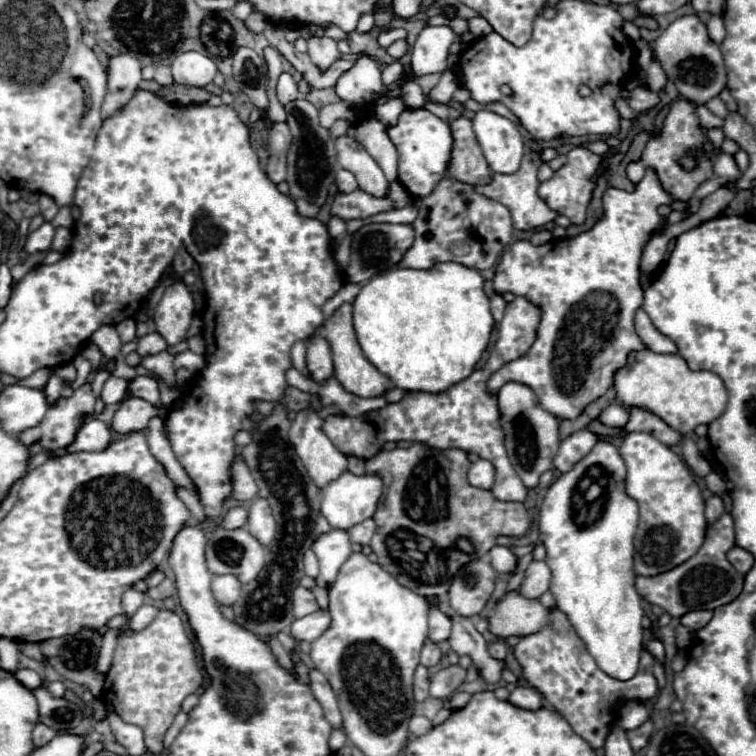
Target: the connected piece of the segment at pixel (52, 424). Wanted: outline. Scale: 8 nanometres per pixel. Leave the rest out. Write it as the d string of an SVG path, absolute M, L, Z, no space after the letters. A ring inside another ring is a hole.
M86 383L86 385L78 387L72 393L72 397L58 399L52 405L48 405L44 419L36 427L30 427L30 429L24 429L22 433L18 433L16 439L26 447L40 443L42 449L46 449L46 451L66 447L74 441L80 421L88 413L92 413L94 401L96 399L92 395L92 389Z

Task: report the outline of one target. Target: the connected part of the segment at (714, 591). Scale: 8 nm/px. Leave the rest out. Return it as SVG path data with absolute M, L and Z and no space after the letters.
M724 513L718 521L712 523L712 527L706 533L706 541L700 547L700 551L684 561L682 565L674 567L672 571L660 573L658 577L636 577L636 589L638 593L652 605L658 605L664 609L664 613L672 617L682 617L688 611L696 609L708 609L714 611L722 605L728 605L734 601L744 587L744 575L740 575L730 561L726 559L726 553L736 545L734 541L734 521L730 513Z

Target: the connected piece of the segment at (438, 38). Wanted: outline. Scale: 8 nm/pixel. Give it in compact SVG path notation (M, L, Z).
M424 27L411 50L412 75L448 71L448 47L456 39L448 27Z

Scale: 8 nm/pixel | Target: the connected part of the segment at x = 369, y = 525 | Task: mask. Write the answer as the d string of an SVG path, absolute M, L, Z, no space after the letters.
M372 519L362 521L360 525L356 525L354 529L350 529L350 531L348 531L348 535L350 535L350 543L368 545L368 543L370 543L370 539L372 539L372 535L374 535L374 529L376 529L376 525L374 525L374 521L372 521Z

